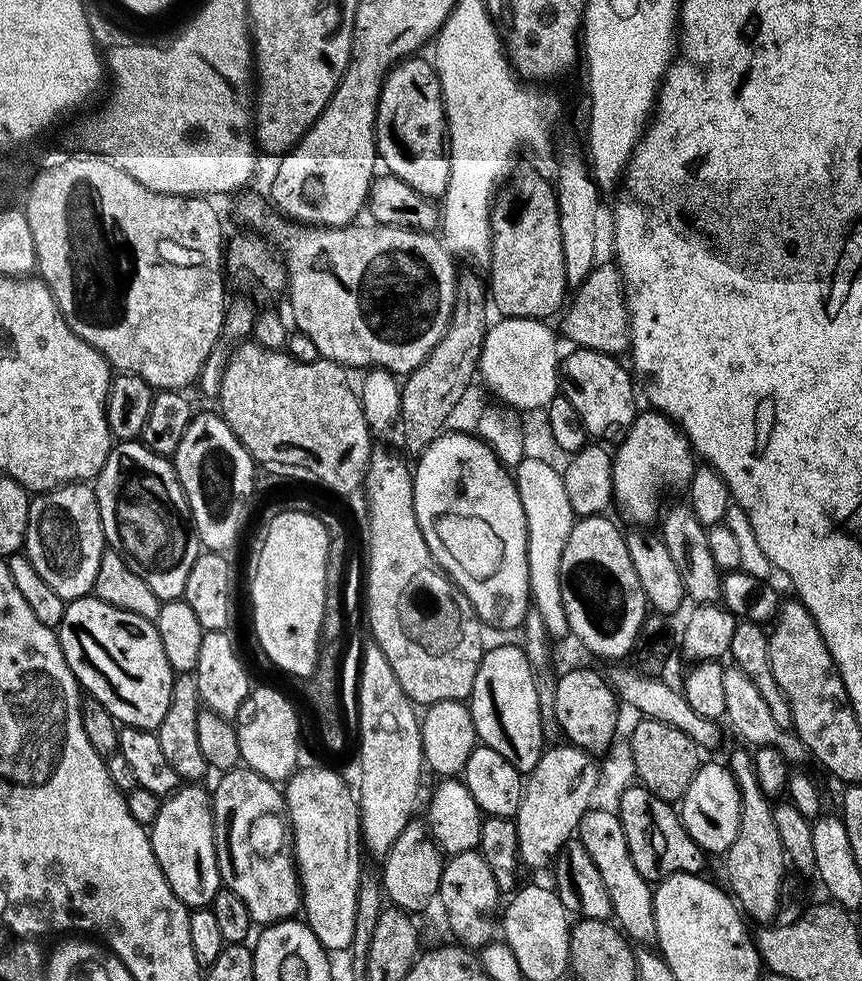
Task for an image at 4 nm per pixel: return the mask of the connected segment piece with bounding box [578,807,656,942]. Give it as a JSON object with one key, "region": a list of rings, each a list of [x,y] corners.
{"region":[[[595,808],[585,812],[580,819],[578,839],[586,854],[594,858],[594,866],[598,866],[598,874],[602,874],[602,886],[606,886],[606,894],[610,894],[612,899],[612,916],[615,923],[631,941],[655,941],[653,885],[646,878],[642,878],[642,874],[638,874],[638,866],[634,866],[634,858],[630,858],[630,850],[626,846],[626,834],[620,825],[619,815],[615,811],[607,812],[604,808]]]}

